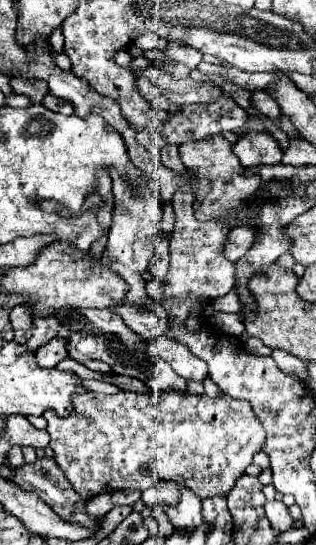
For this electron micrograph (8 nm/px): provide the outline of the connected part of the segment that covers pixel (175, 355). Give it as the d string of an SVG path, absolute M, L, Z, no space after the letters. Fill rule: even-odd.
M158 337L156 341L150 341L148 353L168 361L172 369L186 381L202 383L204 379L208 379L208 365L202 359L194 357L190 349L186 349L186 345L178 345L176 341L170 341L168 337Z

